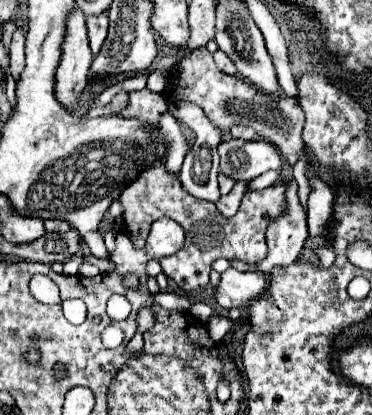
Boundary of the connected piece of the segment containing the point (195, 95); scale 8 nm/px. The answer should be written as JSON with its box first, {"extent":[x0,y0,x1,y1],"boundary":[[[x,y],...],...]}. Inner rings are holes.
{"extent":[170,48,308,166],"boundary":[[[198,48],[192,52],[192,56],[186,56],[180,62],[180,76],[170,78],[170,84],[174,84],[176,100],[196,102],[220,130],[228,132],[234,124],[252,126],[258,138],[274,144],[290,166],[294,166],[302,156],[308,156],[306,144],[302,140],[304,112],[298,100],[260,92],[256,86],[244,82],[242,78],[220,72],[206,48]]]}

